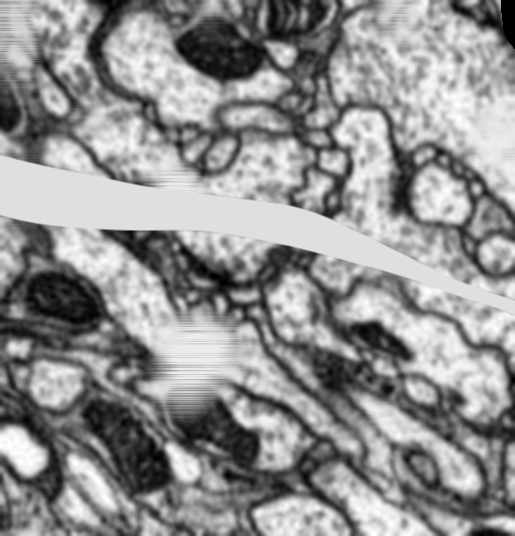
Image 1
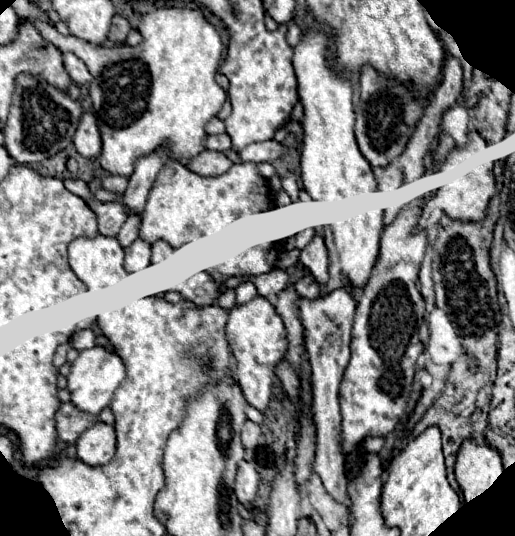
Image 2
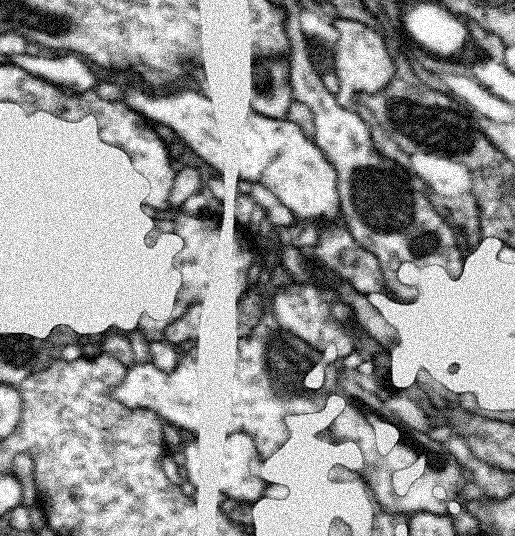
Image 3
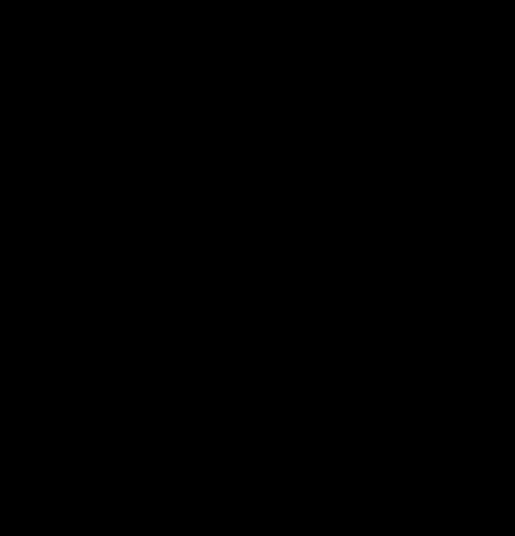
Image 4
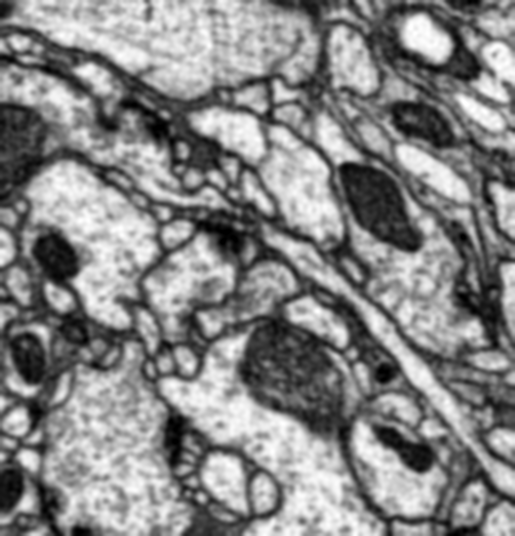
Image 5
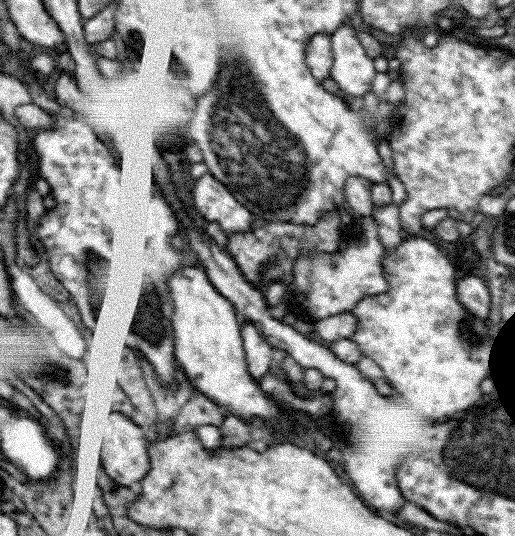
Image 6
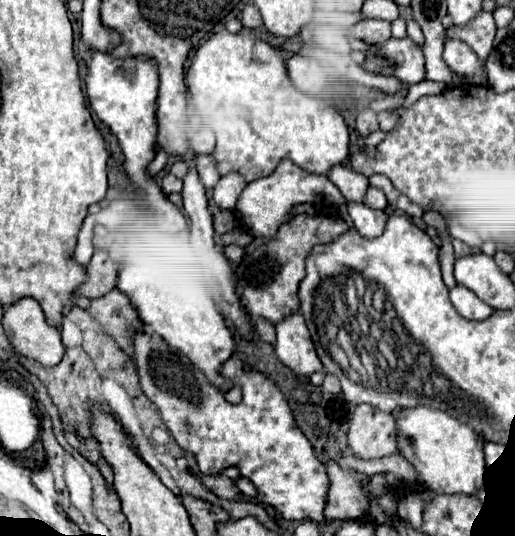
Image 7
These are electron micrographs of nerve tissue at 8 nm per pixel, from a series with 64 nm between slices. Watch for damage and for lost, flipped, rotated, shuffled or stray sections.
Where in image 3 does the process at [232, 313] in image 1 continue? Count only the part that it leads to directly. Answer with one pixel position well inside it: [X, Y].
[260, 150]

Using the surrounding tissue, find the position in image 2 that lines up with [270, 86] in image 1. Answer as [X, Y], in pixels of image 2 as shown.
[118, 154]

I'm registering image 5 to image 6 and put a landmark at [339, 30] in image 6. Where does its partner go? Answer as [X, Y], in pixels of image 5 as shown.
[247, 518]

